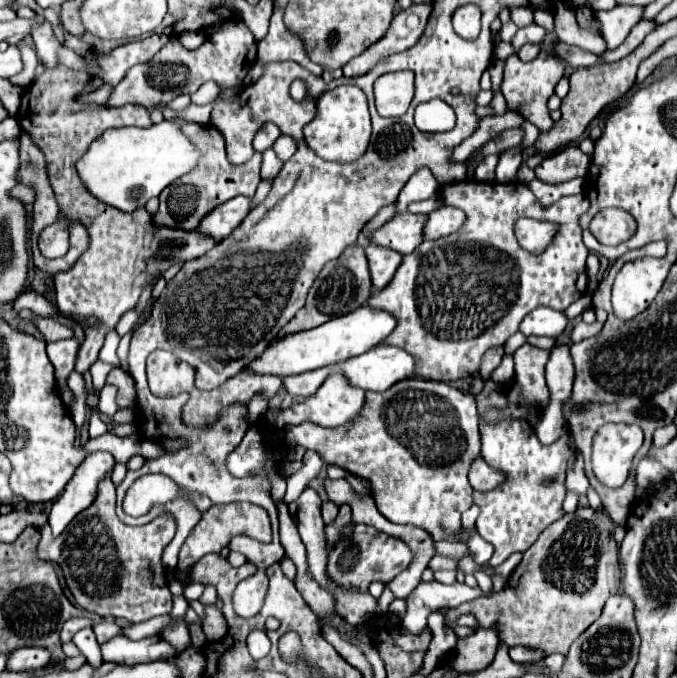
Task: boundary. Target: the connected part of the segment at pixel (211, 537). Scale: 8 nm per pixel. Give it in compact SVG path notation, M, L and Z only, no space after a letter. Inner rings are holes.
M234 502L234 504L220 504L212 506L208 512L202 514L202 520L194 526L190 536L186 538L182 550L180 550L180 560L178 560L178 570L186 572L200 556L210 554L210 552L220 552L234 536L244 534L256 540L270 540L270 518L264 508L250 504L250 502Z

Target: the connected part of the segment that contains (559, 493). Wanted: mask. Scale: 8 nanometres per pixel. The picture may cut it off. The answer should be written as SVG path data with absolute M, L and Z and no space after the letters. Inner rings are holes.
M508 476L500 486L496 486L490 492L474 492L474 504L480 506L480 516L476 520L476 528L480 532L480 536L484 540L488 540L496 550L494 556L490 560L490 566L498 566L502 564L510 554L514 552L526 552L526 548L530 548L530 544L534 544L534 540L558 518L564 516L562 510L562 502L566 498L566 488L562 482L550 482L546 484L546 480L530 480L530 478L512 478Z

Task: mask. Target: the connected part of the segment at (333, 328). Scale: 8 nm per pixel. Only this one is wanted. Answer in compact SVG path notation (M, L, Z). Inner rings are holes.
M364 304L362 308L356 308L354 312L334 318L318 328L306 330L306 332L296 332L296 334L290 334L290 336L278 340L276 344L268 346L266 352L262 356L258 356L258 360L254 360L254 364L250 364L248 368L258 374L276 374L280 378L286 378L286 376L296 376L296 374L310 372L310 370L316 370L322 366L340 364L340 362L348 360L350 356L360 356L360 354L368 352L370 348L380 346L390 336L390 332L394 332L396 324L398 324L398 320L390 312Z

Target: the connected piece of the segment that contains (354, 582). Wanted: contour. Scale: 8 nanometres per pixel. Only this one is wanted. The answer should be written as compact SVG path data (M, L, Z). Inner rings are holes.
M342 504L338 518L326 526L326 536L328 536L328 544L330 544L330 560L328 560L328 570L330 570L330 578L338 580L338 584L342 584L344 588L350 590L358 590L358 592L366 592L368 584L378 580L382 584L390 582L396 578L396 574L400 574L400 570L406 570L412 562L412 552L410 548L392 536L386 536L384 532L366 526L366 524L354 524L350 536L344 534L344 526L348 526L352 522L352 512L350 506ZM374 566L380 566L380 574L374 574Z

